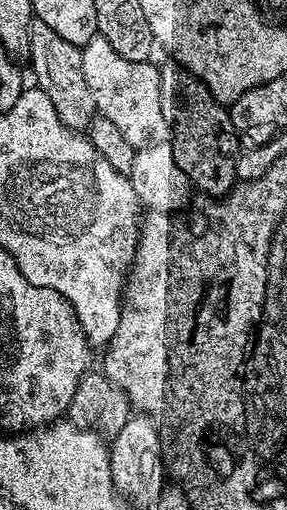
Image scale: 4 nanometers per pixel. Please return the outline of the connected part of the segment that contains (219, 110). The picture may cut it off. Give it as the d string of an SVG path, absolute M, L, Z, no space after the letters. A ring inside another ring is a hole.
M175 61L167 62L159 64L160 100L165 116L172 122L170 142L174 161L178 161L178 169L186 173L191 186L197 192L213 197L223 197L238 182L236 127L232 124L233 116L225 104L218 102L212 96L202 79Z

